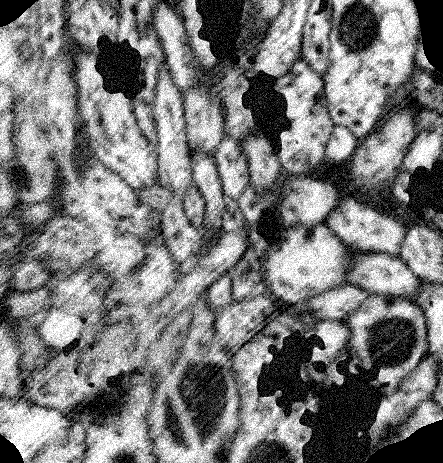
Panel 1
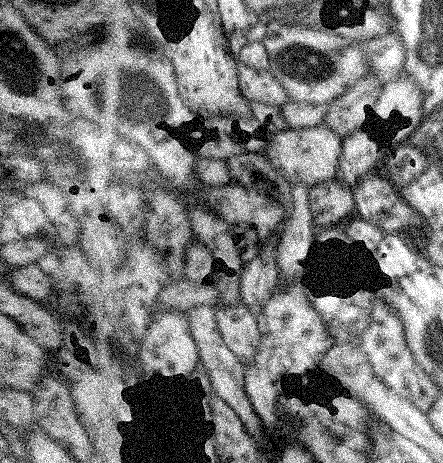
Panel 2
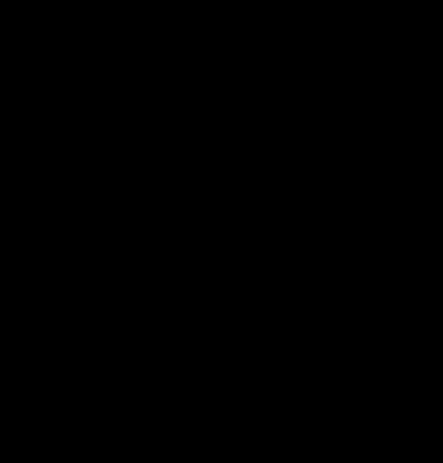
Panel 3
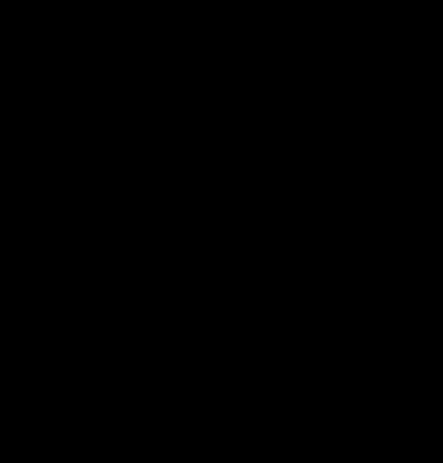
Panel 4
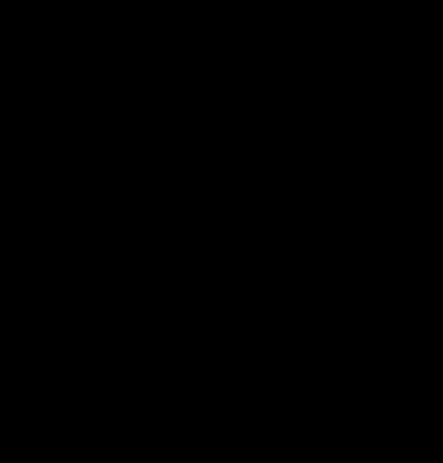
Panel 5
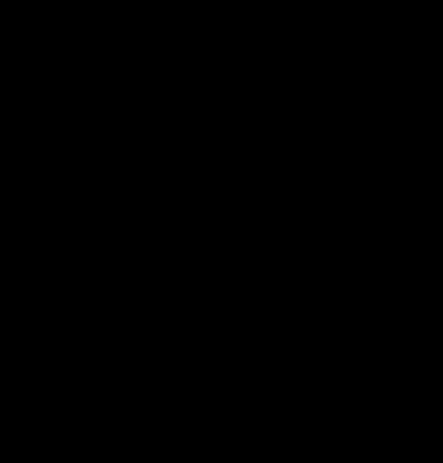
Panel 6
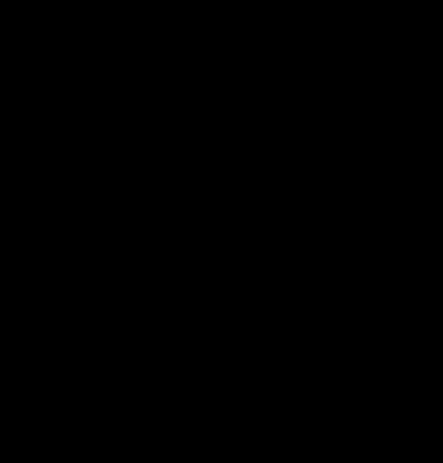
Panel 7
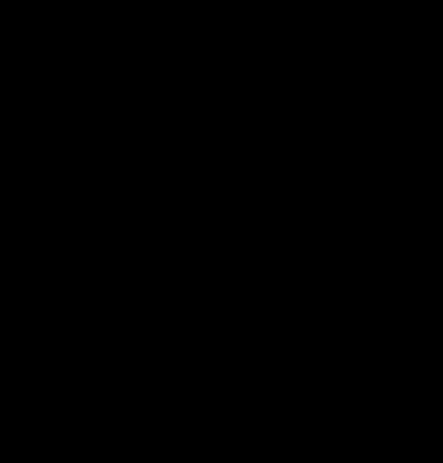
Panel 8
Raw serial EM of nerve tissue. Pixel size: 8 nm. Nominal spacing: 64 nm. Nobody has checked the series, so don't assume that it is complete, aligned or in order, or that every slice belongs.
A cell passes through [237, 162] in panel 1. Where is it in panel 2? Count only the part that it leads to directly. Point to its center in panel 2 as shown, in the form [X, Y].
[257, 281]

